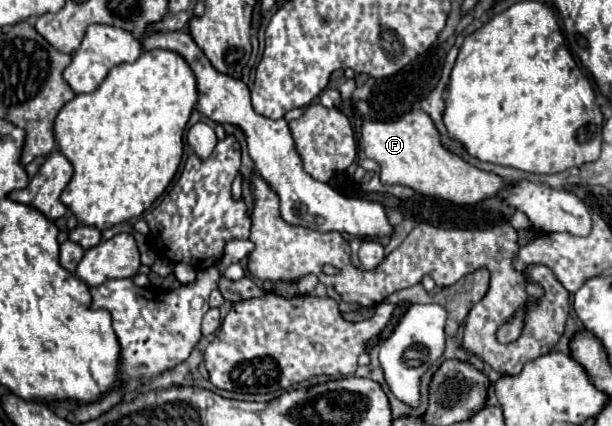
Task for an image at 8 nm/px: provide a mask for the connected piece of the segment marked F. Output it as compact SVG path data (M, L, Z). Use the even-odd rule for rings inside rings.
M411 109L393 119L377 121L363 119L361 123L361 147L367 159L379 163L381 183L383 185L405 185L415 189L417 193L441 197L445 201L457 205L473 205L483 201L485 197L495 195L505 189L505 183L499 175L481 171L461 157L449 153L439 139L439 133L431 121L431 117L421 109Z

